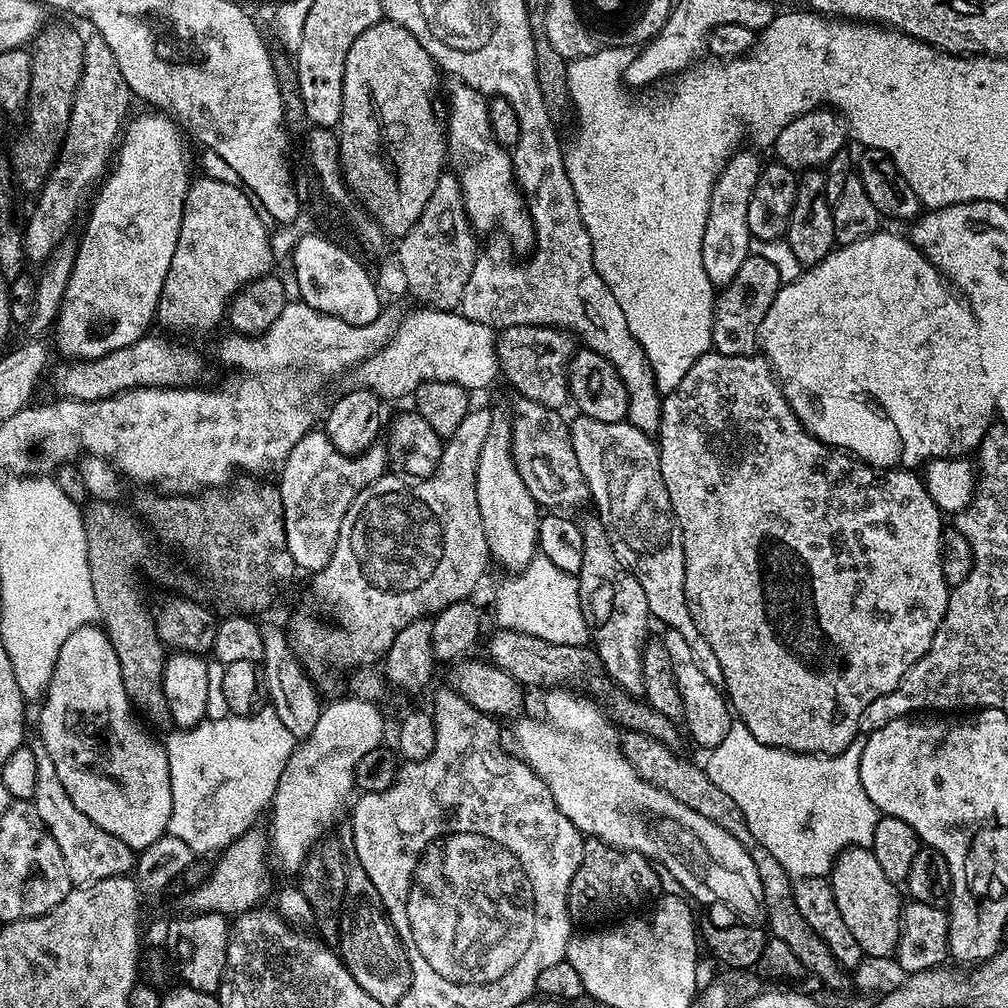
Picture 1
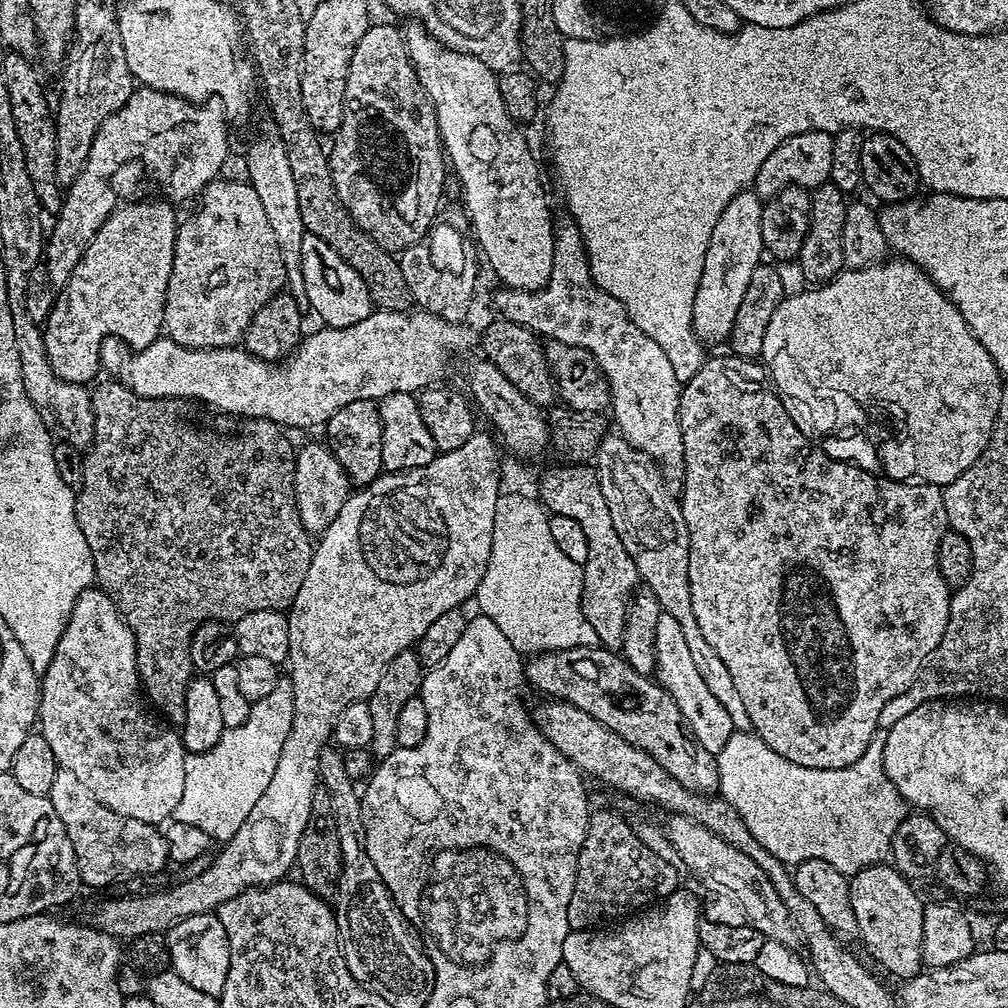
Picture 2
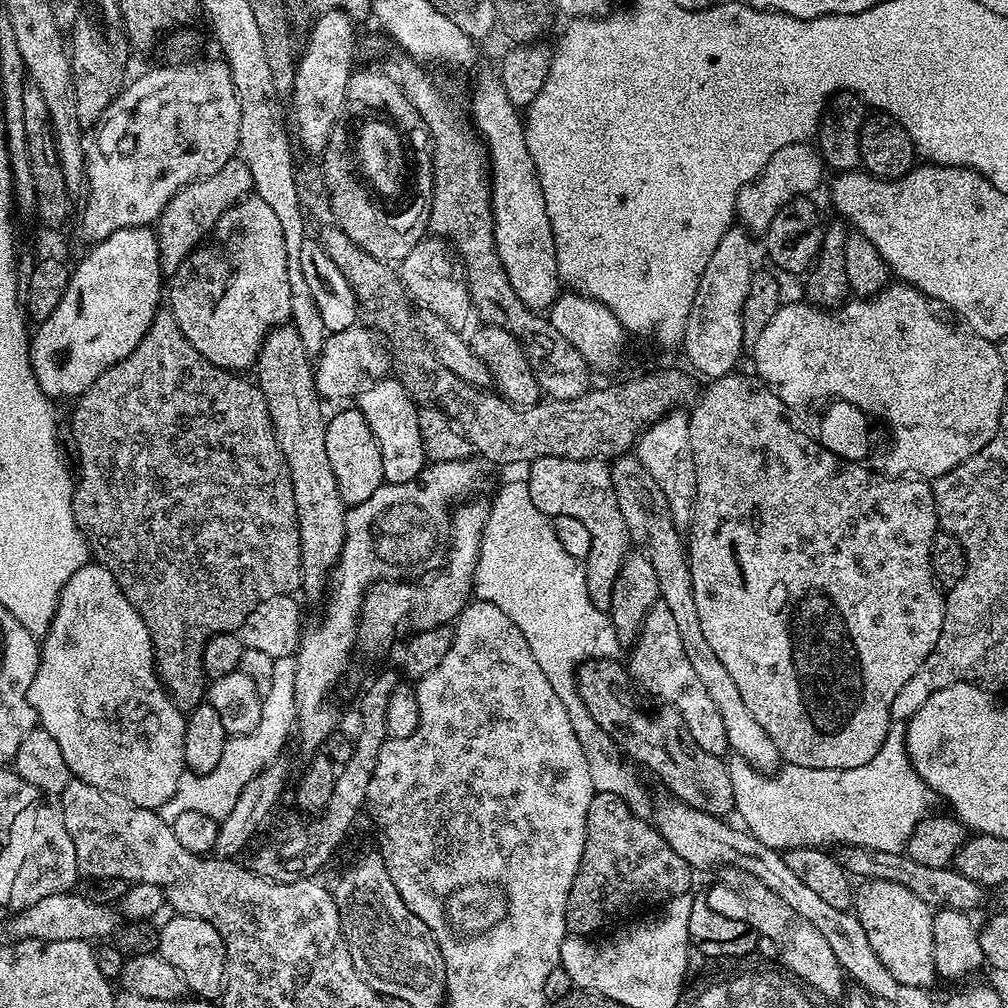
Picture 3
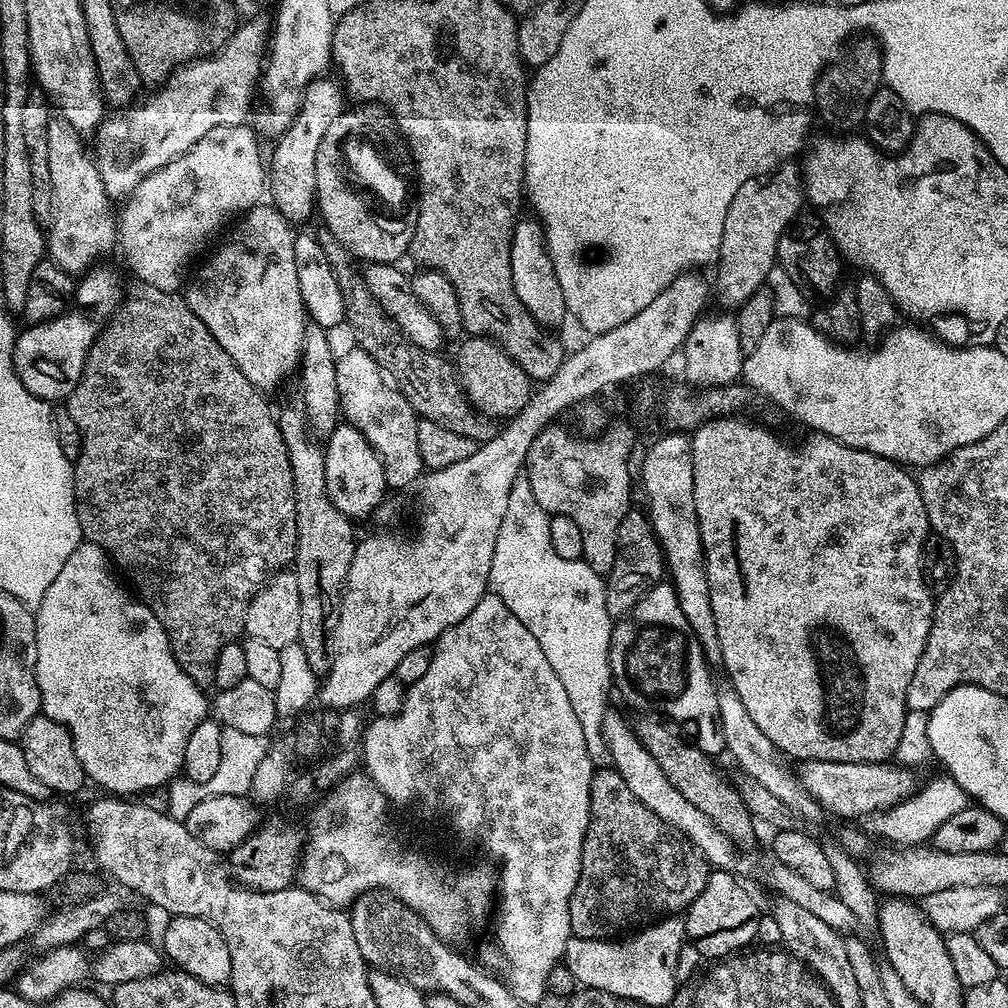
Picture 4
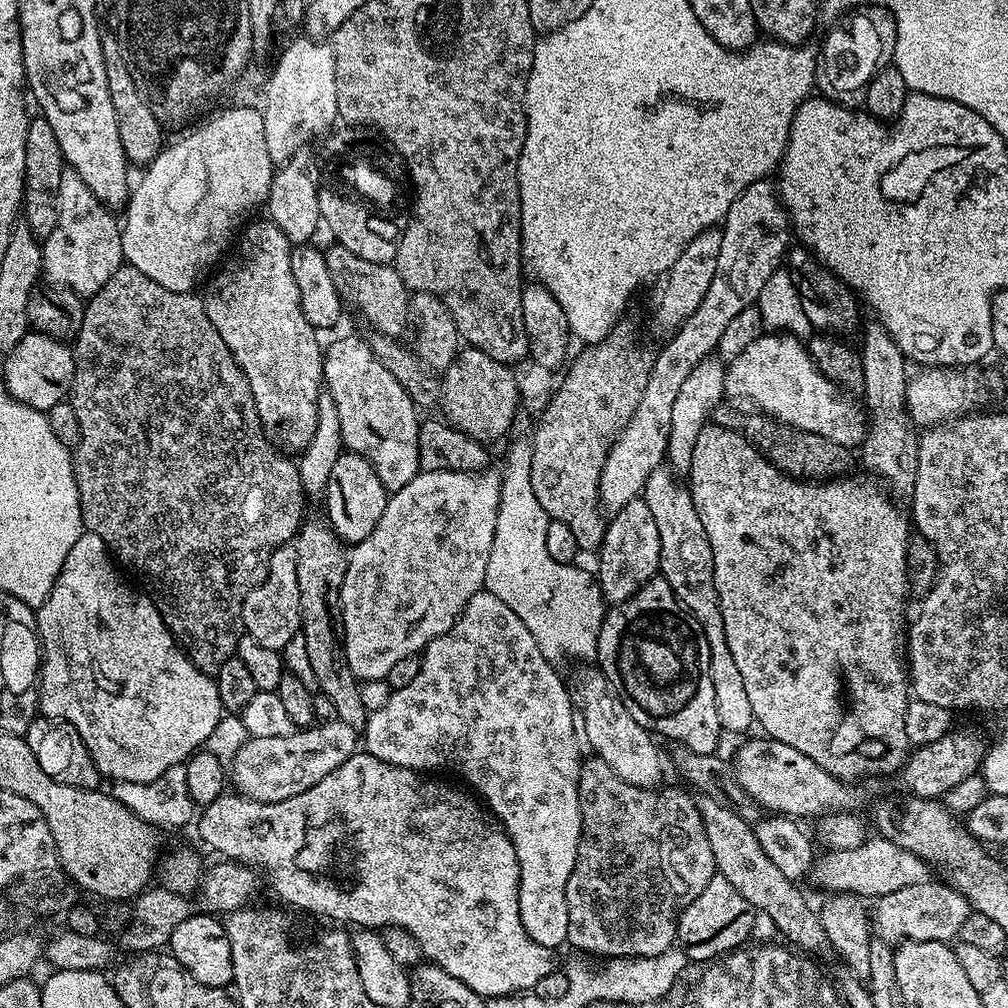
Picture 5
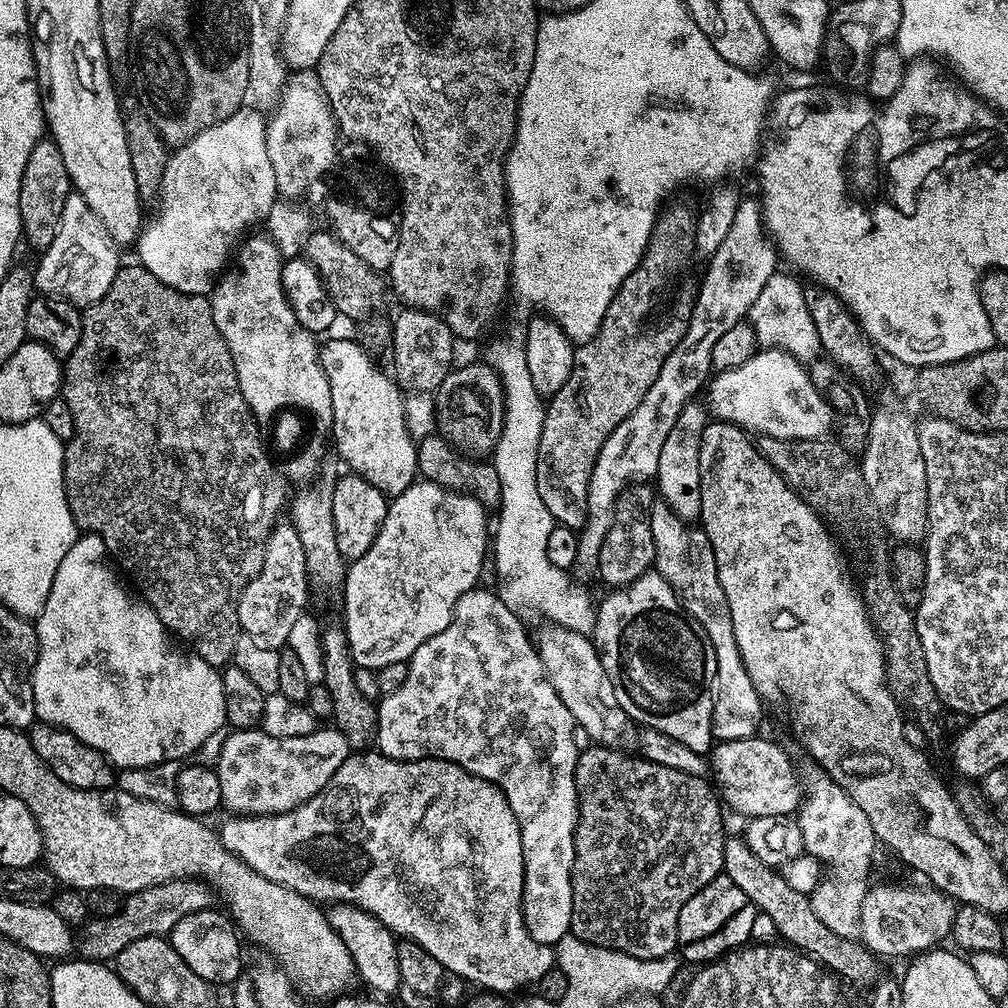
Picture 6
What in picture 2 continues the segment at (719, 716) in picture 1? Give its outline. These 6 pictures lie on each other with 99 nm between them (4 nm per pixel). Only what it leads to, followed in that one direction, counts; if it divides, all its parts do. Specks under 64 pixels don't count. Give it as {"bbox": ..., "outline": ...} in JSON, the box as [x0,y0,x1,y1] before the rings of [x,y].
{"bbox":[654,612,734,754],"outline":[[[661,612],[658,618],[658,634],[654,634],[654,654],[656,655],[655,679],[660,687],[670,694],[670,698],[678,702],[678,710],[682,710],[692,736],[700,743],[702,750],[713,754],[720,752],[734,731],[730,714],[726,714],[722,702],[718,702],[714,694],[710,694],[702,674],[698,674],[698,666],[694,666],[694,658],[686,647],[686,637],[682,635],[678,621],[670,618],[670,614],[665,612]]]}

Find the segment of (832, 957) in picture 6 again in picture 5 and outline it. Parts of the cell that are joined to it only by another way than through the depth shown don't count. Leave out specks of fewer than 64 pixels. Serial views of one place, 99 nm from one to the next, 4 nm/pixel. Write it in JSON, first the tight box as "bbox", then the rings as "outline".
{"bbox":[698,795,828,954],"outline":[[[701,795],[698,803],[710,850],[714,850],[718,875],[726,878],[726,882],[730,882],[730,886],[734,886],[734,890],[738,890],[738,894],[742,894],[742,898],[746,898],[757,912],[767,914],[774,921],[777,933],[789,940],[785,940],[789,945],[808,954],[816,954],[812,952],[825,947],[828,939],[820,925],[817,909],[812,909],[807,898],[796,889],[799,888],[797,881],[786,878],[786,874],[782,874],[782,870],[766,858],[762,846],[758,846],[755,827],[746,823],[733,808],[720,804],[714,798]]]}

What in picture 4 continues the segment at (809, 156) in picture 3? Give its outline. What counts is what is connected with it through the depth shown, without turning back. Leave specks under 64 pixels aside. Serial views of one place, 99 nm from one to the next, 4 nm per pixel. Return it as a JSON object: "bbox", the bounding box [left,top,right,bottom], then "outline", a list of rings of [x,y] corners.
{"bbox":[714,162,802,310],"outline":[[[781,162],[767,174],[761,174],[742,182],[726,210],[726,218],[722,226],[722,242],[720,243],[720,255],[715,261],[716,284],[714,280],[714,292],[720,295],[720,300],[728,310],[739,309],[750,294],[759,291],[767,281],[768,272],[776,264],[776,243],[780,233],[796,219],[801,211],[802,204],[802,172],[792,162]]]}

